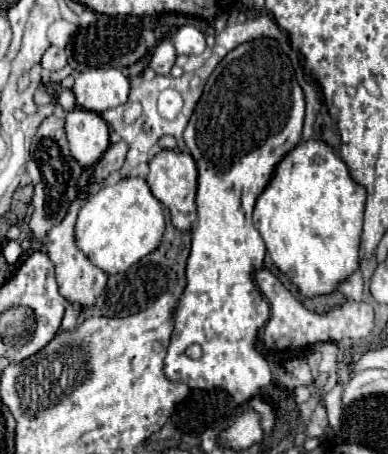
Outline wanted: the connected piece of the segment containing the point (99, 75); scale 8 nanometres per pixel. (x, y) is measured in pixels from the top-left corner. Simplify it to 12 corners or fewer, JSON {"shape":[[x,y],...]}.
{"shape":[[116,68],[76,74],[80,108],[100,114],[128,100],[130,84]]}

